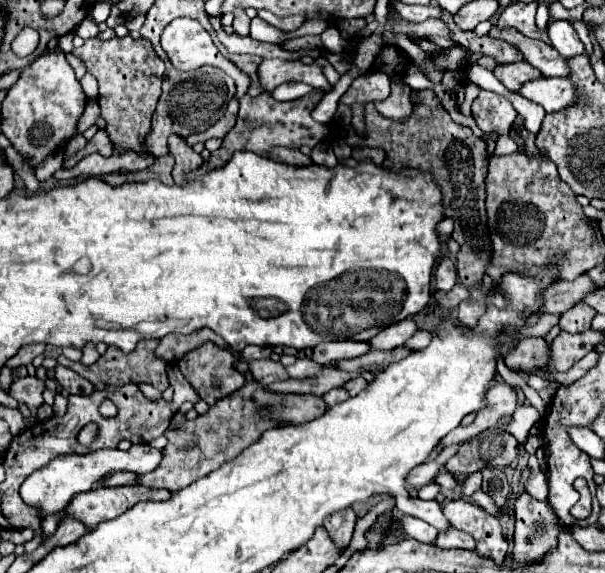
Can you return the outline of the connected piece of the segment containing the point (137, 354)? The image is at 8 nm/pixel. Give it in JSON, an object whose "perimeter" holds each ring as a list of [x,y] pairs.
{"perimeter":[[[140,340],[138,346],[136,346],[130,354],[122,352],[120,348],[112,348],[112,346],[110,346],[110,348],[106,350],[106,354],[101,355],[100,358],[98,358],[94,364],[90,364],[90,366],[84,366],[84,364],[80,364],[80,362],[72,362],[72,360],[68,360],[66,356],[58,356],[58,364],[72,368],[74,372],[78,372],[80,376],[84,376],[84,378],[90,380],[92,384],[104,382],[104,384],[108,384],[108,386],[110,386],[110,384],[122,386],[122,384],[130,384],[130,382],[134,382],[134,384],[146,382],[146,384],[156,386],[158,390],[166,390],[166,388],[168,388],[166,360],[160,358],[160,356],[156,356],[156,346],[158,346],[158,340]]]}

